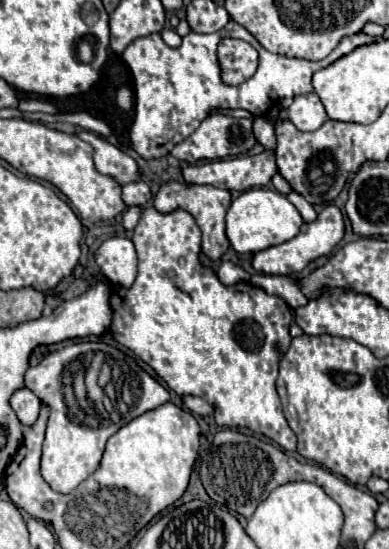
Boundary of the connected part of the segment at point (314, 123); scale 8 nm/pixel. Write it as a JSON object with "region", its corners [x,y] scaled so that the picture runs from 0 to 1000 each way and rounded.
{"region":[[[792,169],[756,177],[756,188],[740,195],[740,217],[771,239],[812,239],[843,217],[843,209],[817,173]]]}

